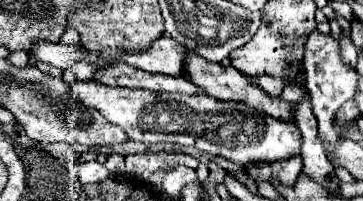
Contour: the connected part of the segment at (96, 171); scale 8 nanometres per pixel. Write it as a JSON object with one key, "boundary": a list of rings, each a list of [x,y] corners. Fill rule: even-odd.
{"boundary":[[[88,161],[80,165],[80,183],[100,183],[108,177],[108,169],[100,161]]]}

